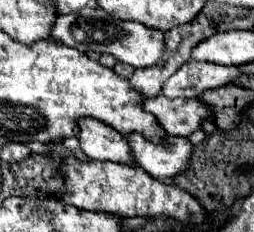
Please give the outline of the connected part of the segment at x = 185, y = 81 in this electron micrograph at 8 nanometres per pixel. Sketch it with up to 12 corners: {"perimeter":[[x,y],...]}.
{"perimeter":[[188,61],[166,83],[166,97],[200,97],[230,85],[238,67]]}

